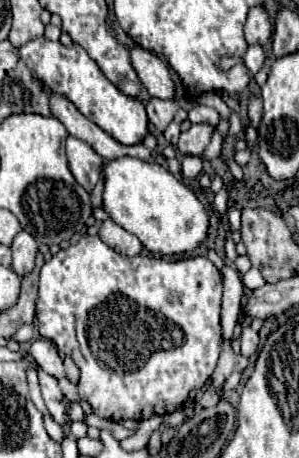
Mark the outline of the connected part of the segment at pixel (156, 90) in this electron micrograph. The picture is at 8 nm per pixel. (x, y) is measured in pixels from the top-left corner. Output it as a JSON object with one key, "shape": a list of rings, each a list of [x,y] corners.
{"shape":[[[131,48],[131,60],[135,66],[135,72],[139,74],[141,84],[149,90],[151,96],[157,96],[161,100],[175,96],[175,82],[171,78],[169,66],[143,48]]]}

